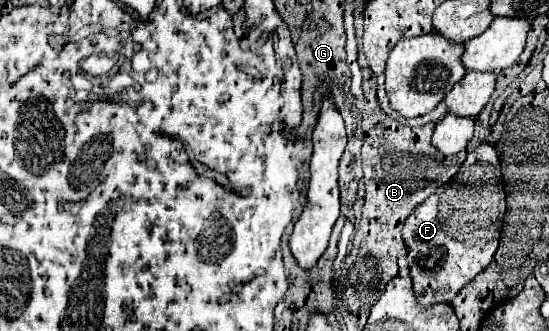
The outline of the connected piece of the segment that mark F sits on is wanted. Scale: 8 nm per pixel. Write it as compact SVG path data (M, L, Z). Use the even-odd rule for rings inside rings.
M483 141L467 155L459 173L417 205L405 219L403 241L409 249L407 261L419 305L451 303L459 289L491 263L499 245L503 215L505 187L499 155L495 145Z

